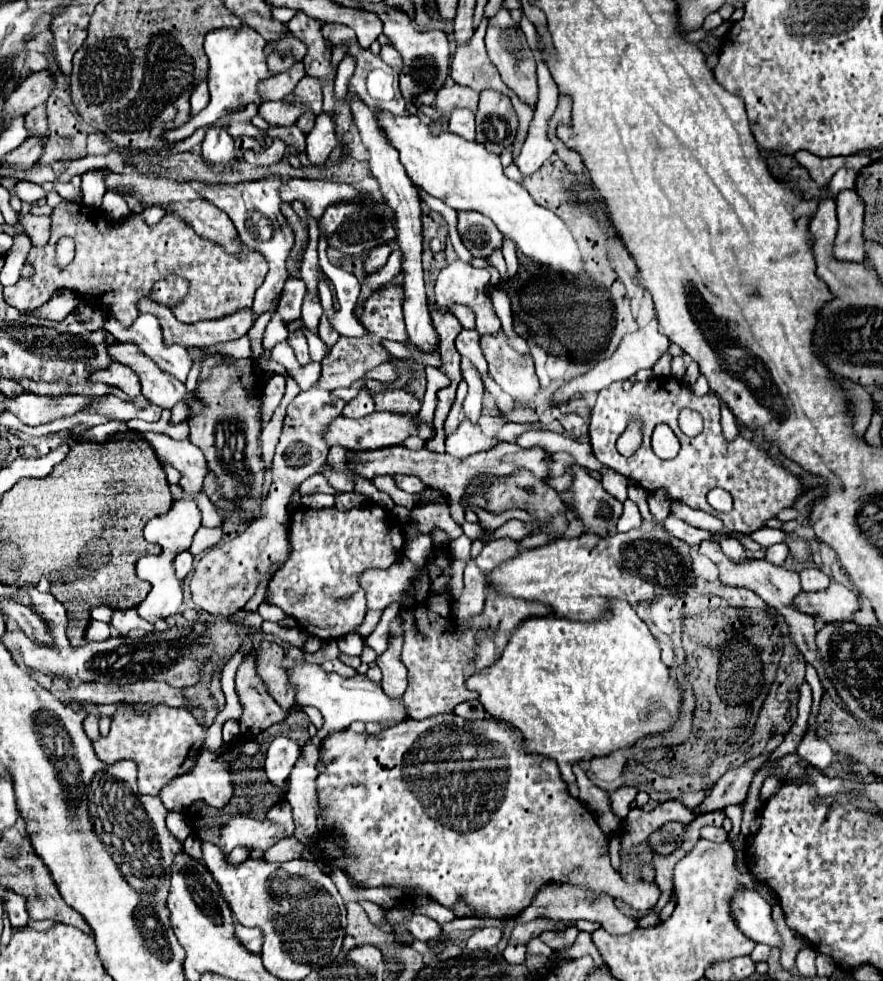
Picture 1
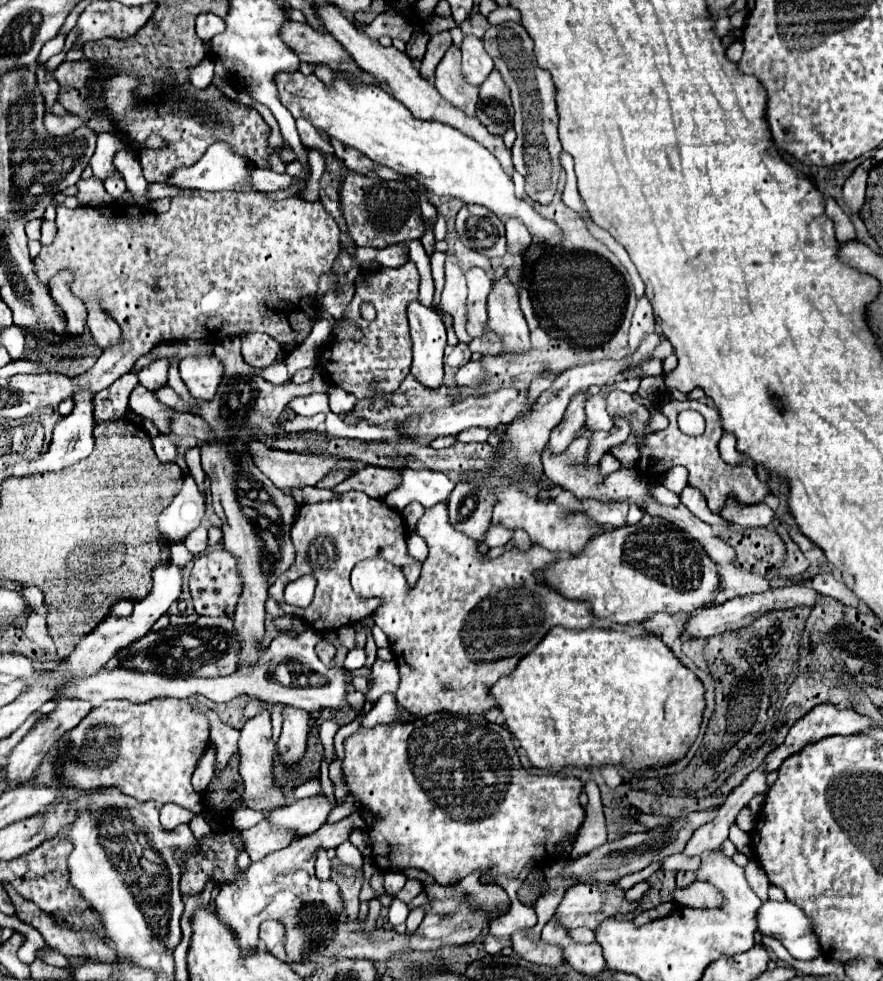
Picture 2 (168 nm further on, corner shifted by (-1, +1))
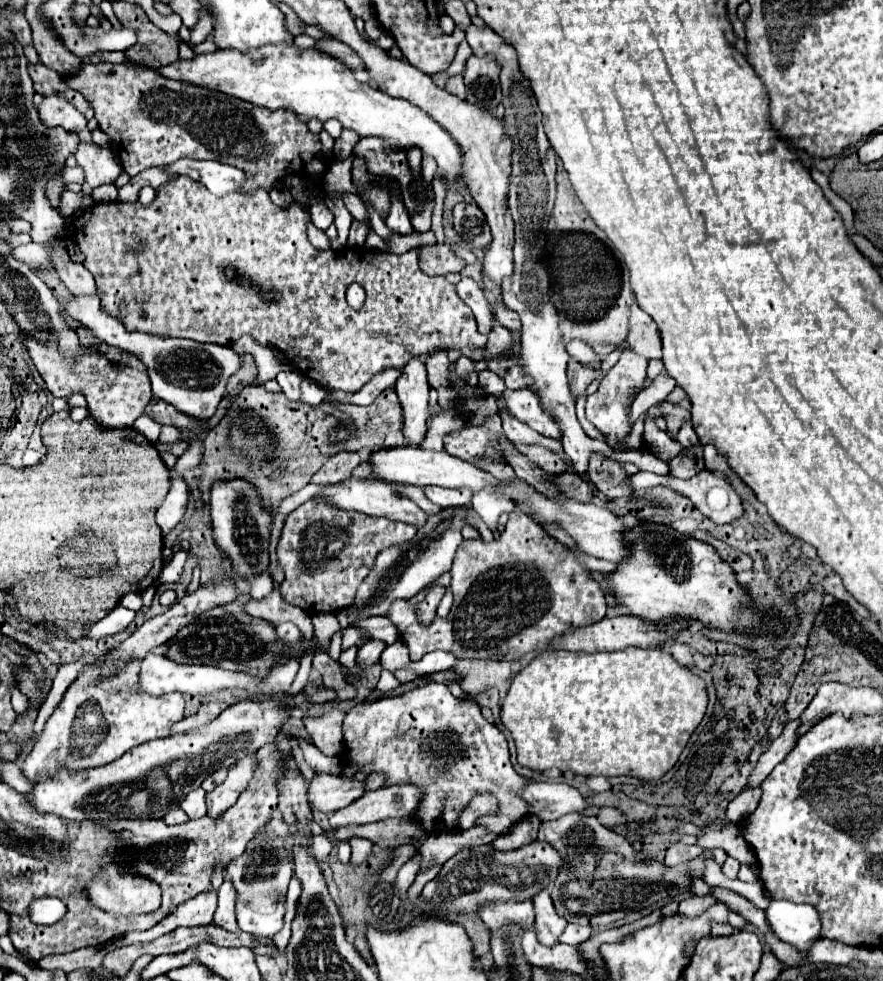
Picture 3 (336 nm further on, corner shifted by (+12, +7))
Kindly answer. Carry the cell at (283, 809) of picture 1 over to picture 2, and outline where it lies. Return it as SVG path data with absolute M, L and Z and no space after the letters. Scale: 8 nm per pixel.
M249 808L239 809L233 813L231 823L234 829L242 831L252 828L267 815L266 811L254 811Z

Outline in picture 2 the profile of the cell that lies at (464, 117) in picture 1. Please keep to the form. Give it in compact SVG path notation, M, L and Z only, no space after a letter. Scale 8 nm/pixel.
M452 45L436 67L436 89L446 97L446 101L452 101L452 105L460 107L466 115L475 116L479 89L464 79L460 59L460 49Z

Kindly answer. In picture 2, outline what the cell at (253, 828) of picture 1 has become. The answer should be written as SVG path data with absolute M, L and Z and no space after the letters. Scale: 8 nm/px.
M326 795L320 797L306 797L306 799L298 799L294 801L290 807L284 809L276 809L268 815L268 819L274 825L282 825L282 827L292 827L298 831L300 837L310 835L314 831L318 831L330 811L338 805L336 799L328 799Z

